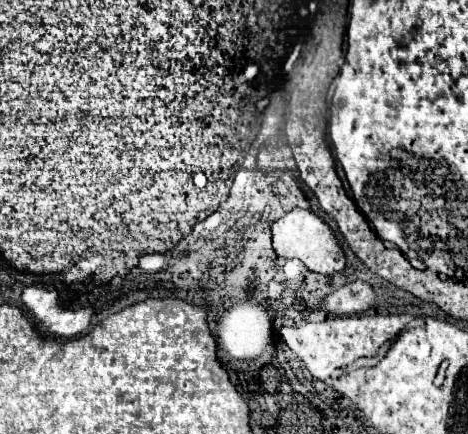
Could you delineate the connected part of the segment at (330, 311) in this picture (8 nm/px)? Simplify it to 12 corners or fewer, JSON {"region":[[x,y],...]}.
{"region":[[351,281],[323,297],[327,315],[357,315],[373,309],[375,289]]}

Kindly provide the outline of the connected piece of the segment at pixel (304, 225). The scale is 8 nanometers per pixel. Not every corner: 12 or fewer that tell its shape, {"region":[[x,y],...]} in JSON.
{"region":[[307,209],[273,221],[277,255],[331,275],[345,267],[333,231]]}

